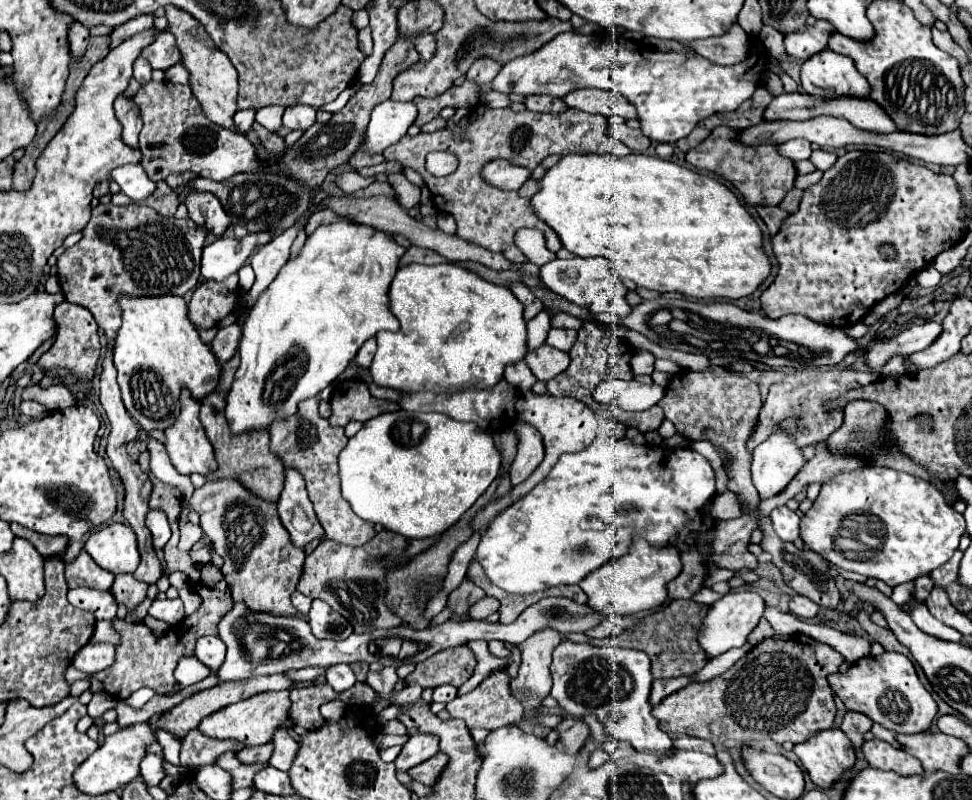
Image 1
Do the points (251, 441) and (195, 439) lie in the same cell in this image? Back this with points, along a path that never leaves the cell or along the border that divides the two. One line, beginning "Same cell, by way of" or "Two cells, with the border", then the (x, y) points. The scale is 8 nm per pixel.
Two cells, with the border (201, 401), (200, 422), (204, 427), (210, 444), (213, 446), (214, 456), (217, 460), (216, 470), (206, 476)

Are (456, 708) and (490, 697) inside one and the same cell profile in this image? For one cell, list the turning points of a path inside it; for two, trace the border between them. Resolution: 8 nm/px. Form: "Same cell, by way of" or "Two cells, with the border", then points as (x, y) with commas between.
Same cell, by way of (459, 704)

